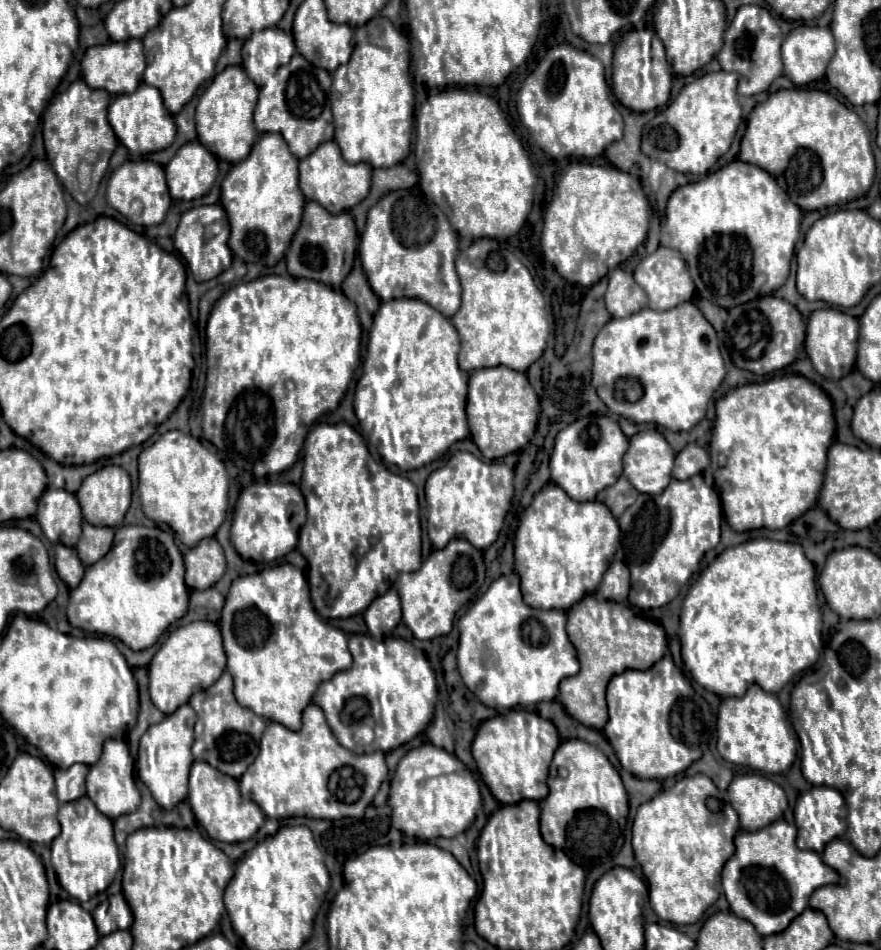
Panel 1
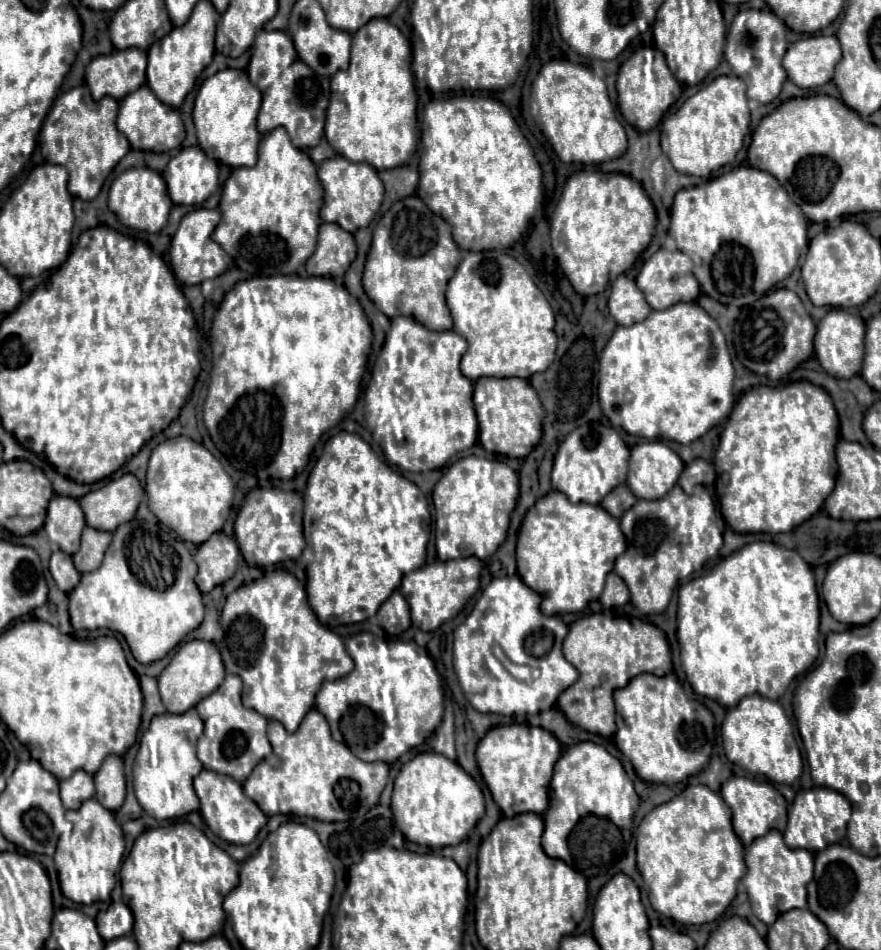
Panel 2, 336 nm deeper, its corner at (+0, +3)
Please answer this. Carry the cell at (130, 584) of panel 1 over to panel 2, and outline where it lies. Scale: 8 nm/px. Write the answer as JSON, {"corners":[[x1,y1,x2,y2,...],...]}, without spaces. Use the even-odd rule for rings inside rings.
{"corners":[[129,521,117,527,113,533,113,541,105,553,105,559,99,569,81,575,81,583,69,595,69,615,71,625,75,629,111,629,119,631,129,647,133,657,139,663,153,663,163,659,189,631,201,625,203,621,203,601,201,591,197,589,193,577,197,573,197,565,191,553,183,547,183,543,171,533,171,541,163,541,163,531,153,529,145,521]]}

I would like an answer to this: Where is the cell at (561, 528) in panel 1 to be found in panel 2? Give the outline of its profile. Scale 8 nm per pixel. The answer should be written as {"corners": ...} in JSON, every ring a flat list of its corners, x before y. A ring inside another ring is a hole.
{"corners":[[549,491,543,495,525,515,519,539,517,539,517,573,527,587,537,591,541,599,541,611,545,615,577,613,587,607,587,603,599,599,607,573,613,571,617,555,625,551,625,537,621,533,619,521,613,519,601,505,591,503,571,503,561,491]]}

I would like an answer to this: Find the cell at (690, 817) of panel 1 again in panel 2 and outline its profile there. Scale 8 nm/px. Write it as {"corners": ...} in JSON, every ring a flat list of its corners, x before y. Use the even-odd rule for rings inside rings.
{"corners":[[689,785,683,793,667,803,657,805,643,817,637,827,637,869,643,875,649,901,655,911,687,925,711,923,723,915,737,895,739,879,745,875,743,843,733,831,731,817,733,813,721,795,705,785]]}

